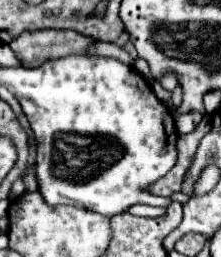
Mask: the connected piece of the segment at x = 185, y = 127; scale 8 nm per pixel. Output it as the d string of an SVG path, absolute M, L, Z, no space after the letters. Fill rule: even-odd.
M191 112L181 115L175 120L178 132L188 133L195 129L195 124L190 113Z

